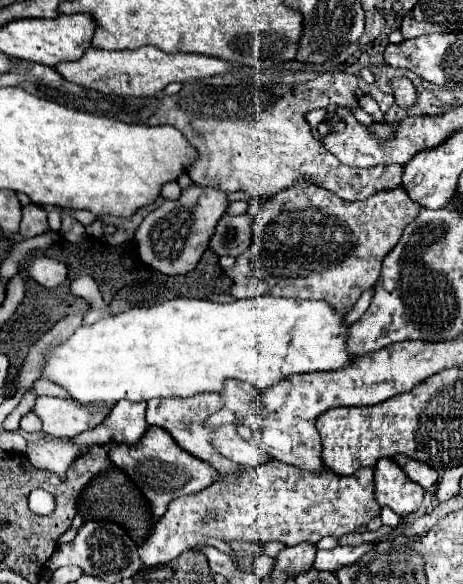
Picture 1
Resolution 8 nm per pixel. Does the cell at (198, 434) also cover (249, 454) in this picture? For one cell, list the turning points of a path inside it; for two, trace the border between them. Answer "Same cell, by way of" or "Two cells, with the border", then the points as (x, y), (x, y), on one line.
Two cells, with the border (216, 428), (215, 435), (213, 435), (215, 451), (232, 460), (232, 462), (239, 464), (239, 466)

